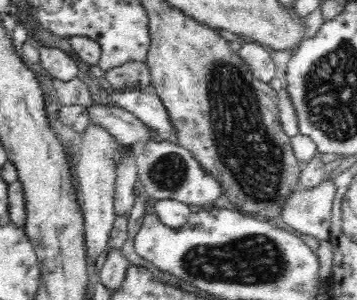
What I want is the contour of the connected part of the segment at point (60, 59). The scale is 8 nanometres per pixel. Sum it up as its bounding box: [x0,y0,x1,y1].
[40,46,79,82]

